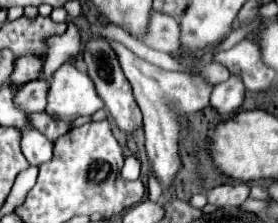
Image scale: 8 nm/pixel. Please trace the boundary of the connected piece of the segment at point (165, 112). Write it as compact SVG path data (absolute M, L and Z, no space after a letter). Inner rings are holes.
M107 39L111 49L117 55L117 61L125 73L125 77L131 81L133 95L143 111L143 123L145 123L145 149L147 157L151 161L151 173L159 179L163 189L171 189L173 181L181 169L181 157L177 147L177 115L191 115L209 105L211 87L201 79L187 73L173 73L165 71L157 65L151 65L143 59L139 59L131 49L127 49L123 43Z

